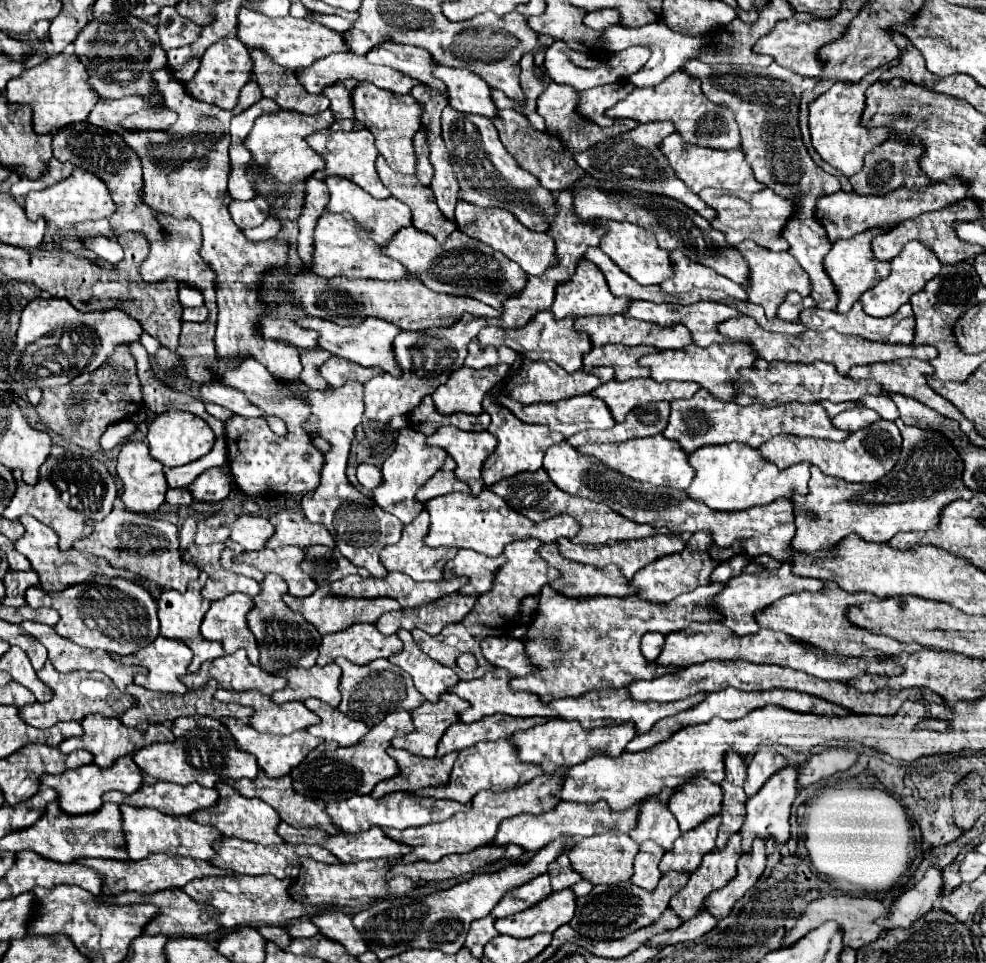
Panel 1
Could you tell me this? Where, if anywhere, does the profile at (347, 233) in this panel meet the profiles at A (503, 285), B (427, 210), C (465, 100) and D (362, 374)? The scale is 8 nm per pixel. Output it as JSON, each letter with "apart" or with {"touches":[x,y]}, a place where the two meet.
{"A":{"touches":[394,259]},"B":"apart","C":"apart","D":"apart"}

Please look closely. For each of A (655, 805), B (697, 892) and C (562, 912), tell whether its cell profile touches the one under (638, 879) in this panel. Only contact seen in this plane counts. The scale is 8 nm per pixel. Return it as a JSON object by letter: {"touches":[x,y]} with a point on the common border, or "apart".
{"A":{"touches":[655,842]},"B":"apart","C":"apart"}

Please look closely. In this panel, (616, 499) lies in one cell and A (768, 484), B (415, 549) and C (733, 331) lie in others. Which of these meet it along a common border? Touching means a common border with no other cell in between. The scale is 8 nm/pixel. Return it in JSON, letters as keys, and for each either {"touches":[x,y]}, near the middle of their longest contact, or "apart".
{"A":{"touches":[730,511]},"B":"apart","C":"apart"}

